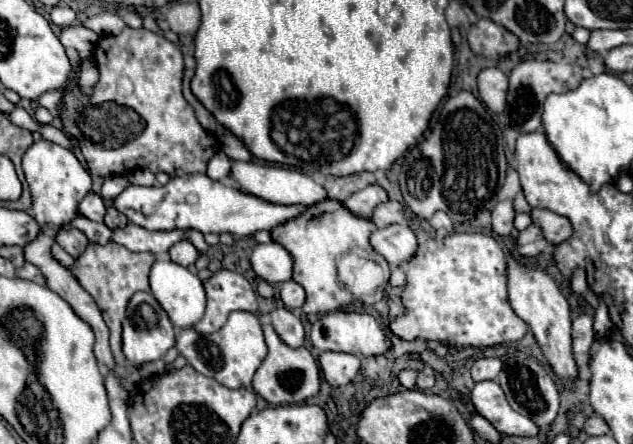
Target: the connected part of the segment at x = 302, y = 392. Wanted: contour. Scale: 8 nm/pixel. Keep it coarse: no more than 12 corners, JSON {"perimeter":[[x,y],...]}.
{"perimeter":[[265,324],[269,354],[253,390],[271,406],[319,392],[319,366],[307,348],[289,348]]}

